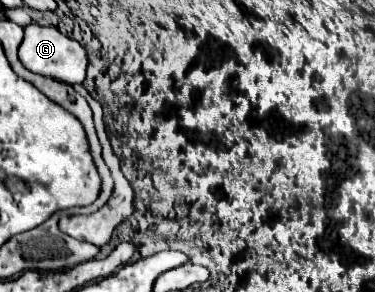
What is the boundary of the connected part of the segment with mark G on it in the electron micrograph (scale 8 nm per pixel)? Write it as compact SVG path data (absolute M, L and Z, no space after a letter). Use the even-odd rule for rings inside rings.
M27 26L25 28L25 38L19 46L19 60L21 64L41 76L59 80L63 84L81 84L85 80L85 70L87 70L87 54L85 48L67 36L63 36L57 28L43 28L43 26Z

